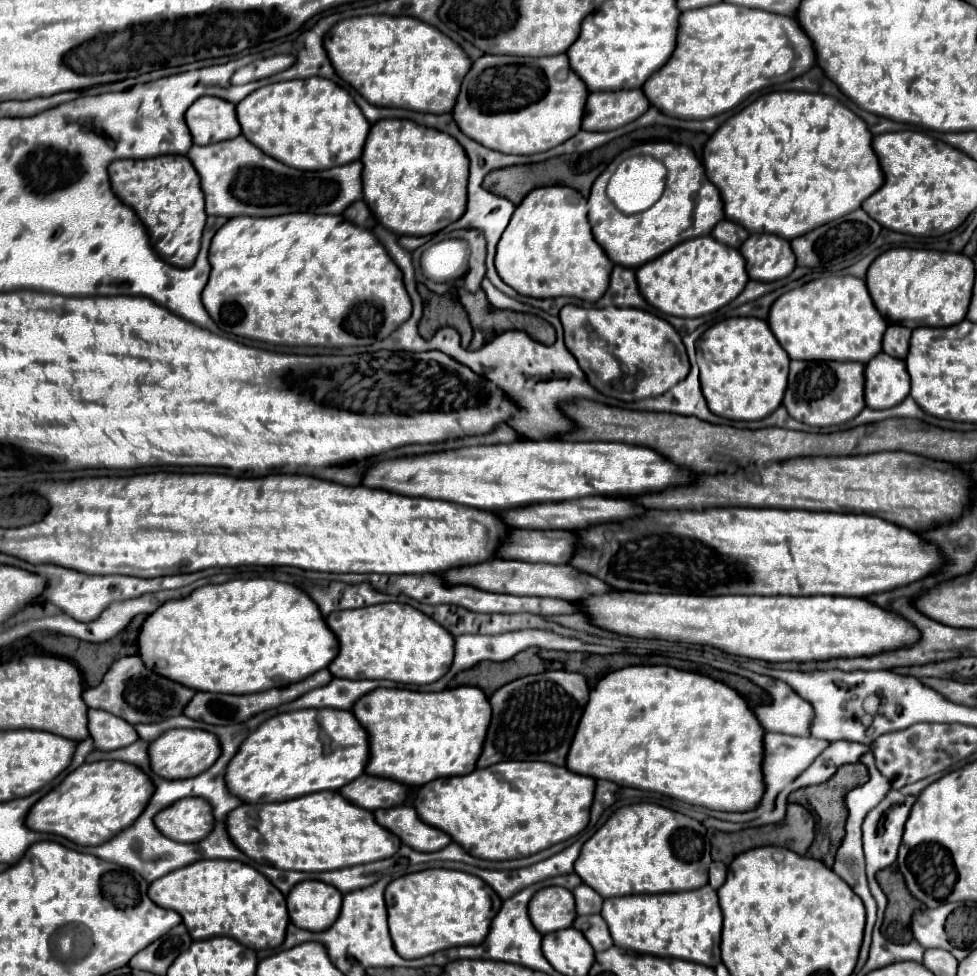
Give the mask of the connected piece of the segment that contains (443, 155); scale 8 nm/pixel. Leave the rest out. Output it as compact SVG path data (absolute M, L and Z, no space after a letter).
M382 119L370 127L362 163L364 201L396 235L432 235L466 213L468 157L448 133L408 119Z

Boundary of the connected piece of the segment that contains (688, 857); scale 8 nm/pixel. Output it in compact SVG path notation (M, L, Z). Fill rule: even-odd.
M638 803L618 809L584 843L574 869L586 885L598 891L604 899L608 899L608 897L638 895L638 893L672 893L672 891L700 889L708 885L708 863L700 863L704 859L710 859L710 841L706 837L706 829L702 823L686 815L680 815L680 823L678 823L674 811L652 803Z

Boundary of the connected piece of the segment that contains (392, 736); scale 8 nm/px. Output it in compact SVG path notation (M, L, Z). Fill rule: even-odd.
M454 687L440 693L422 693L410 689L374 689L352 707L356 719L370 735L368 775L394 779L410 787L422 787L440 777L466 775L476 769L484 749L488 723L492 719L492 705L478 687Z

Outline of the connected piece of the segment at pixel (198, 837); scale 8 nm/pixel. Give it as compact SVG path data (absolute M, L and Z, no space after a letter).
M188 797L160 811L156 827L170 839L180 843L200 843L214 829L212 805L202 797Z

